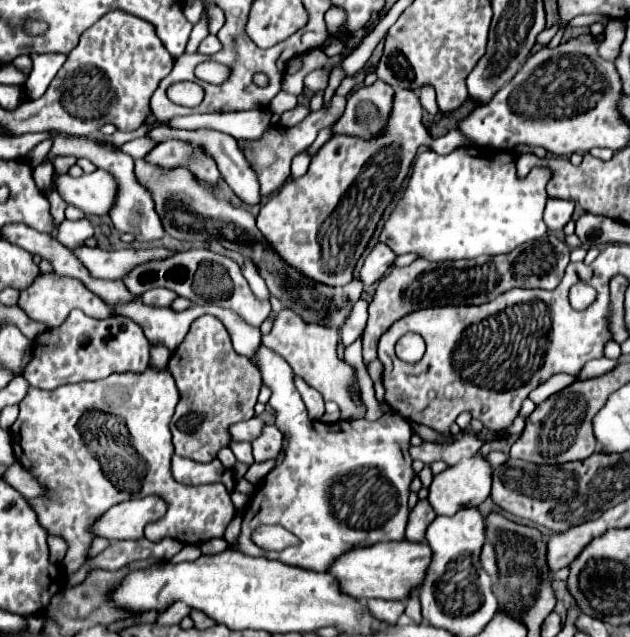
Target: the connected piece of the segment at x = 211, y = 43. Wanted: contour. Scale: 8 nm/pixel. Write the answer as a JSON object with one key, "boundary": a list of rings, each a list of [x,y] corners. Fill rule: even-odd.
{"boundary":[[[207,35],[207,37],[205,37],[205,41],[199,45],[197,53],[203,53],[203,55],[213,55],[213,53],[217,53],[219,49],[221,49],[219,39],[217,39],[215,35]]]}

